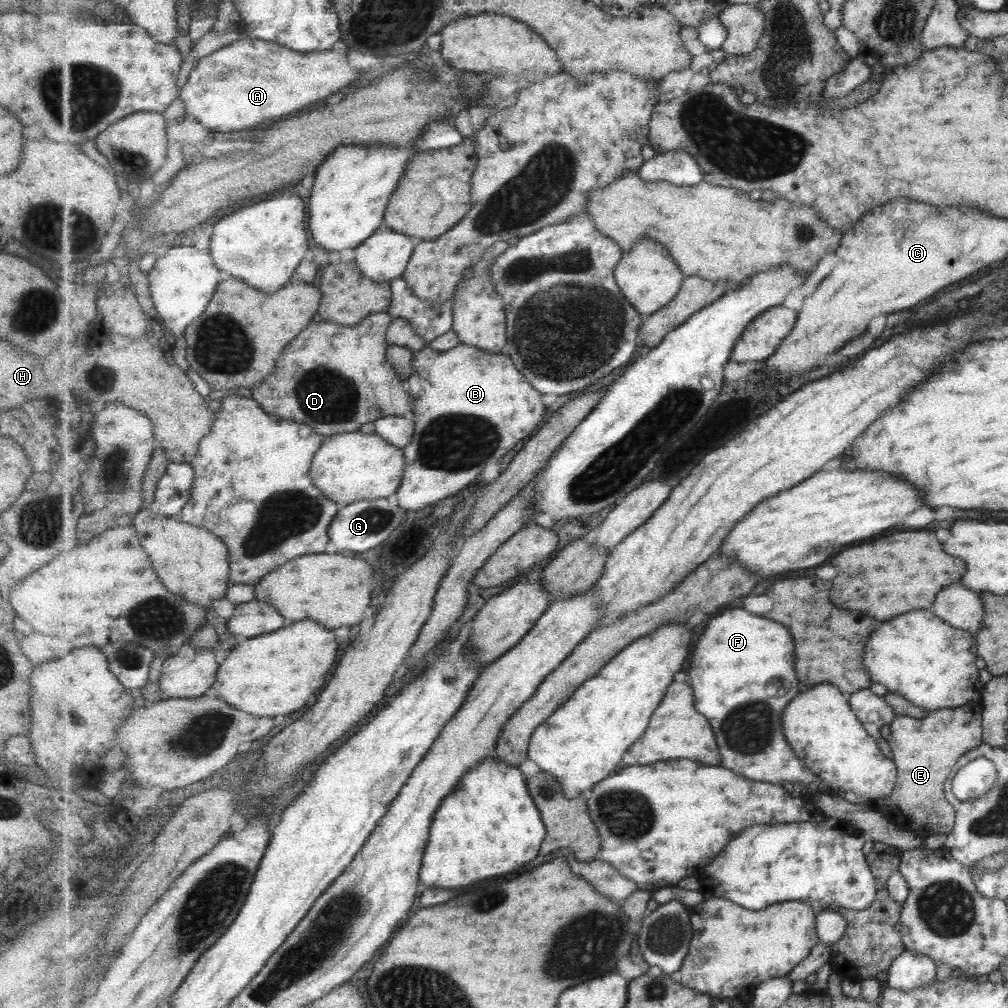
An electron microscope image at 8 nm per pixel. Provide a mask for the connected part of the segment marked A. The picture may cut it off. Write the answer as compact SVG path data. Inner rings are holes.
M245 37L198 61L182 87L179 97L189 116L195 117L210 130L233 132L233 130L255 128L265 120L275 120L275 118L293 114L317 100L327 99L331 94L341 92L345 86L351 86L353 82L363 78L364 72L355 70L345 55L333 49L299 53L276 43L260 39L250 40Z

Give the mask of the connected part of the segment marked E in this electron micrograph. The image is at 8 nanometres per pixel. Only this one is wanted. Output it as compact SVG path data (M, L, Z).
M971 701L967 705L957 708L939 709L925 714L923 718L916 719L908 716L897 715L885 729L885 740L891 746L893 752L892 761L897 766L897 790L887 797L883 804L884 818L893 823L898 829L917 833L919 836L927 836L931 832L941 832L948 835L955 821L955 810L945 800L943 794L943 782L947 774L951 772L953 764L963 757L969 750L976 749L982 745L984 725L982 722L982 711L979 706L972 706Z

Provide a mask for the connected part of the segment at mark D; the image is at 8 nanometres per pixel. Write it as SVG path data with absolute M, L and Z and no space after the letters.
M386 311L370 315L356 326L342 326L327 321L312 322L283 349L276 369L251 390L251 396L260 402L267 414L302 422L315 428L323 438L343 432L357 432L363 424L374 423L381 417L412 417L416 408L410 396L408 381L404 381L388 361L390 344L387 335L394 320Z

